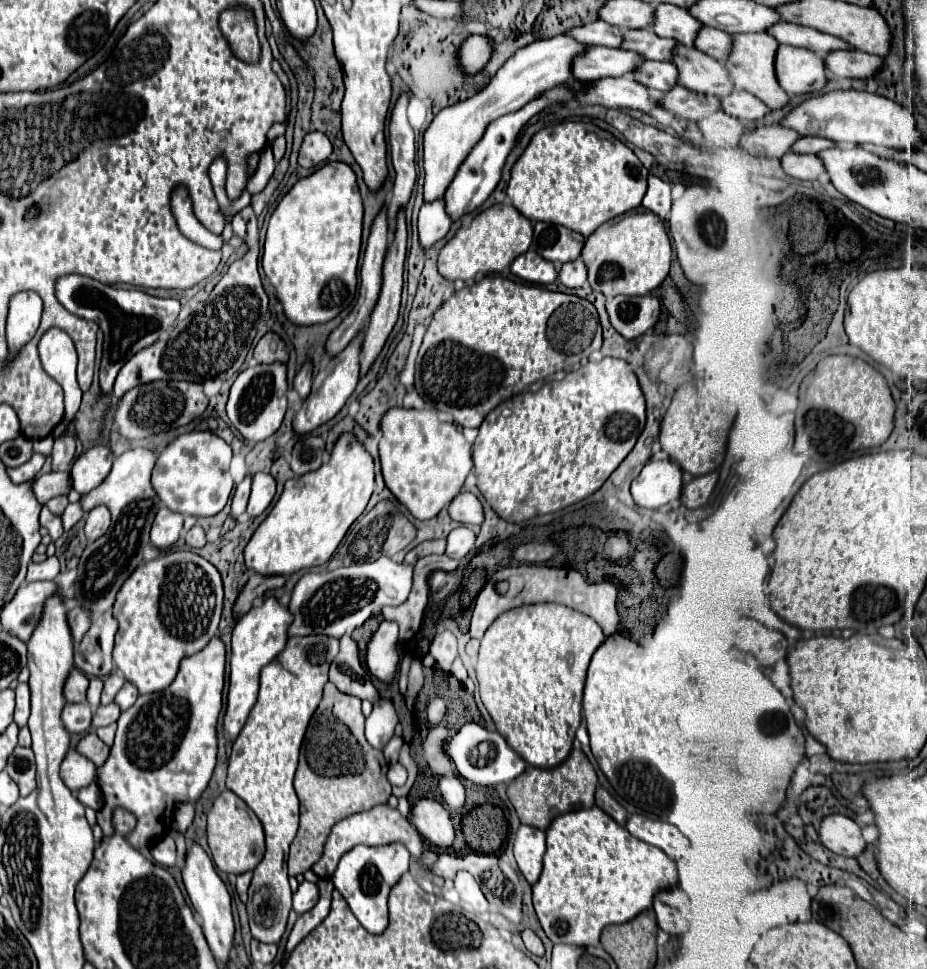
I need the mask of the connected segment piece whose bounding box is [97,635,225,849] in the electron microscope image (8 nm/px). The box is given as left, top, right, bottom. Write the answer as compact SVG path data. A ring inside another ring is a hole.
M215 635L199 653L181 659L175 681L151 695L139 695L135 705L119 715L115 745L111 747L109 759L99 767L97 783L103 791L103 809L97 811L97 823L105 837L113 835L113 811L117 807L133 813L137 817L135 829L129 833L127 841L139 849L149 845L153 839L163 837L171 829L173 821L173 801L195 801L207 787L215 759L217 759L217 719L221 713L221 693L225 683L225 645L219 635Z

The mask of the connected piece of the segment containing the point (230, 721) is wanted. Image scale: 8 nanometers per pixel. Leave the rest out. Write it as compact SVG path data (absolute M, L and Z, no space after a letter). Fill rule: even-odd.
M269 597L259 607L251 607L241 621L233 629L231 639L231 675L229 675L229 697L227 697L227 713L223 719L223 729L227 731L229 739L239 735L241 727L247 721L247 715L255 703L259 691L259 673L265 665L269 665L287 643L287 629L293 621L293 615L287 607L283 607L275 597Z

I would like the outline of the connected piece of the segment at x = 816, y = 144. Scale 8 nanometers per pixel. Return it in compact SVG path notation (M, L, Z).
M803 137L803 139L799 139L799 143L795 143L793 151L795 153L819 153L819 151L825 151L833 145L835 143L825 137Z

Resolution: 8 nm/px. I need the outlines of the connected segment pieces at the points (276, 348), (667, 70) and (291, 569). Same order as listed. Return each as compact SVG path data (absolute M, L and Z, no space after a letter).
M265 333L257 347L255 347L255 359L259 363L275 363L275 361L281 361L281 363L287 363L289 359L289 353L287 353L287 347L283 343L283 339L277 335L277 333Z
M645 61L643 67L639 67L639 71L635 71L633 77L657 93L667 93L677 85L679 71L677 71L675 63Z
M343 433L327 463L285 483L281 497L245 547L245 565L261 575L291 575L331 559L373 493L373 459L353 433Z

